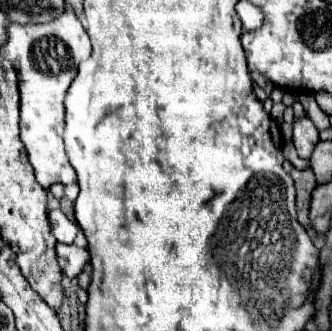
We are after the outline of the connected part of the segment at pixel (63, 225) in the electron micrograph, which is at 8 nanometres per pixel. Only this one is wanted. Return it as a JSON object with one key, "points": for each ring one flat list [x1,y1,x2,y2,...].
{"points":[[51,210,51,212,49,212,49,224,51,224,53,236,55,236,59,242,63,242,63,244,73,242,75,236,77,236,77,232,79,232,77,224,73,224,73,222,63,214,63,210]]}

